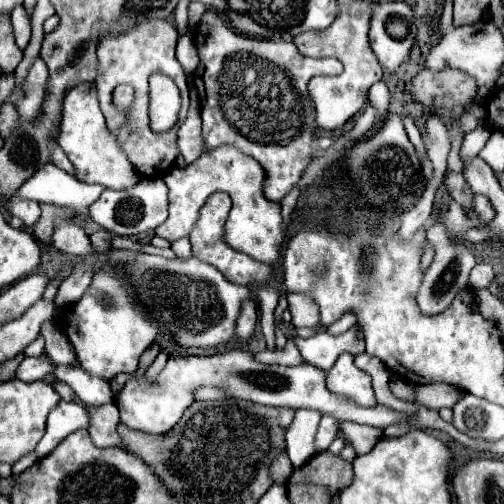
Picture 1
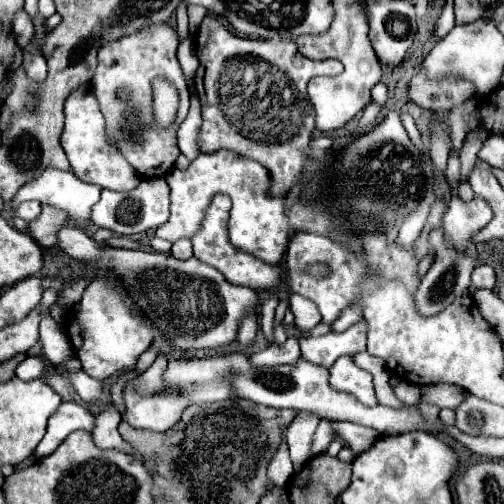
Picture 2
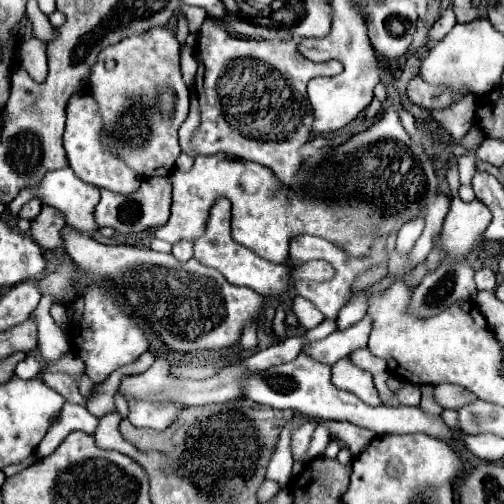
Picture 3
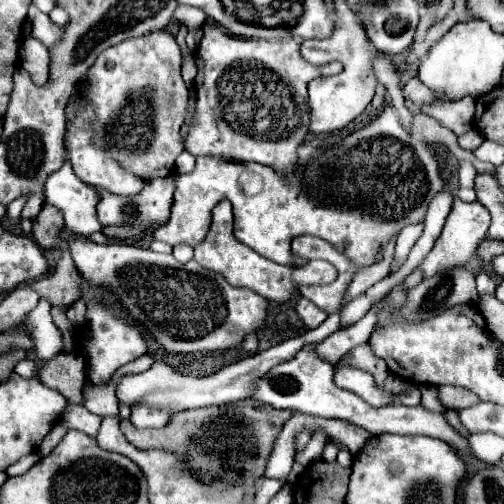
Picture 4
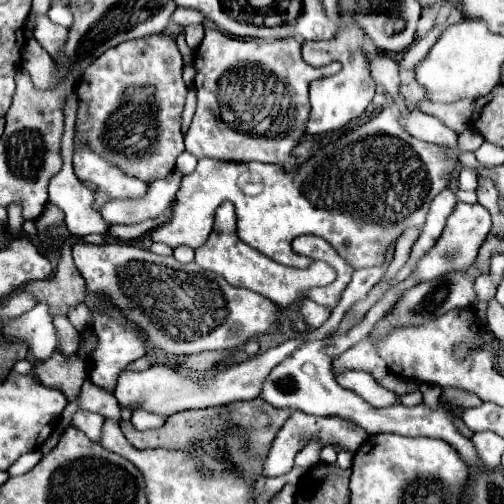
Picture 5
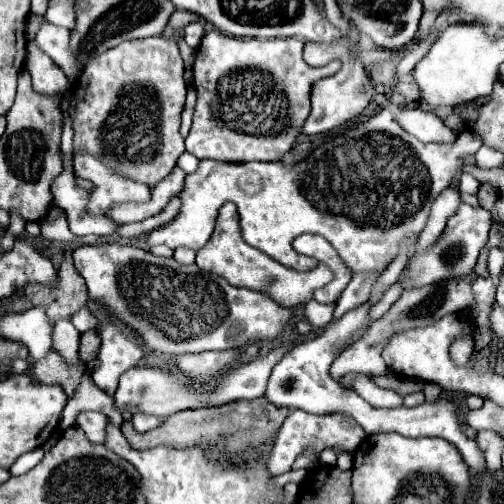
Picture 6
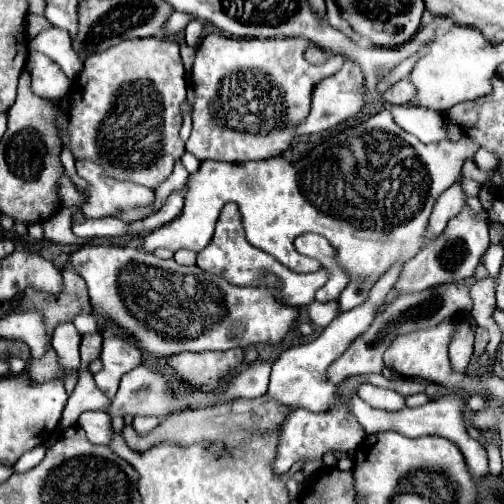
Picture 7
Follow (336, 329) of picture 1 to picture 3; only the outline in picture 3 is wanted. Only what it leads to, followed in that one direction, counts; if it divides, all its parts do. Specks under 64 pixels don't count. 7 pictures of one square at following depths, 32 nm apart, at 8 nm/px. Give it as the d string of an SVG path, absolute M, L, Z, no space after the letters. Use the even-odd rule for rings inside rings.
M358 296L358 298L350 300L350 302L340 310L340 316L338 316L338 320L336 320L336 326L338 326L338 330L346 330L348 326L360 322L364 316L366 316L366 298L364 298L364 296Z

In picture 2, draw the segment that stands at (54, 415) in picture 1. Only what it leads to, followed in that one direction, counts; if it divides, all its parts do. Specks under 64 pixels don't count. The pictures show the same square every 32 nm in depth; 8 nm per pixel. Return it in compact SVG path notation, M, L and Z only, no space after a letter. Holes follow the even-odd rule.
M62 402L48 418L48 430L36 448L36 458L48 456L74 430L92 430L92 414L76 402Z

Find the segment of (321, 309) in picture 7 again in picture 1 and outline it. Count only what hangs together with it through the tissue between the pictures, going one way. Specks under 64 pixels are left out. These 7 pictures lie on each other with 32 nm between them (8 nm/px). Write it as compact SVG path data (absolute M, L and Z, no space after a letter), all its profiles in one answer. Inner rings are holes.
M288 294L288 310L294 326L312 326L320 320L318 304L310 294Z

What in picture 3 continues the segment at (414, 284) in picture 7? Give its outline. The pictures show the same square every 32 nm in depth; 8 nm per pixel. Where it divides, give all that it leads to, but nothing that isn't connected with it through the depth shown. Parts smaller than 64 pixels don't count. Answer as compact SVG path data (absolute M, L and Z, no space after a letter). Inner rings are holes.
M452 198L450 210L444 218L442 228L442 240L438 248L432 248L432 252L426 258L428 272L440 264L446 256L468 256L470 250L478 244L480 232L490 224L492 212L482 200L472 202L460 202L460 198Z

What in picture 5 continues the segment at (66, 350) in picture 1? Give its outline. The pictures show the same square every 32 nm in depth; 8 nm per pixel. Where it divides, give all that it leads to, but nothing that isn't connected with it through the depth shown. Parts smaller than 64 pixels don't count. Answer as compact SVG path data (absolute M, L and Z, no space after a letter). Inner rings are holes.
M38 302L36 308L32 308L24 316L10 320L2 328L2 334L28 340L30 352L36 360L46 360L58 350L56 328L52 324L52 316L48 312L46 302Z

